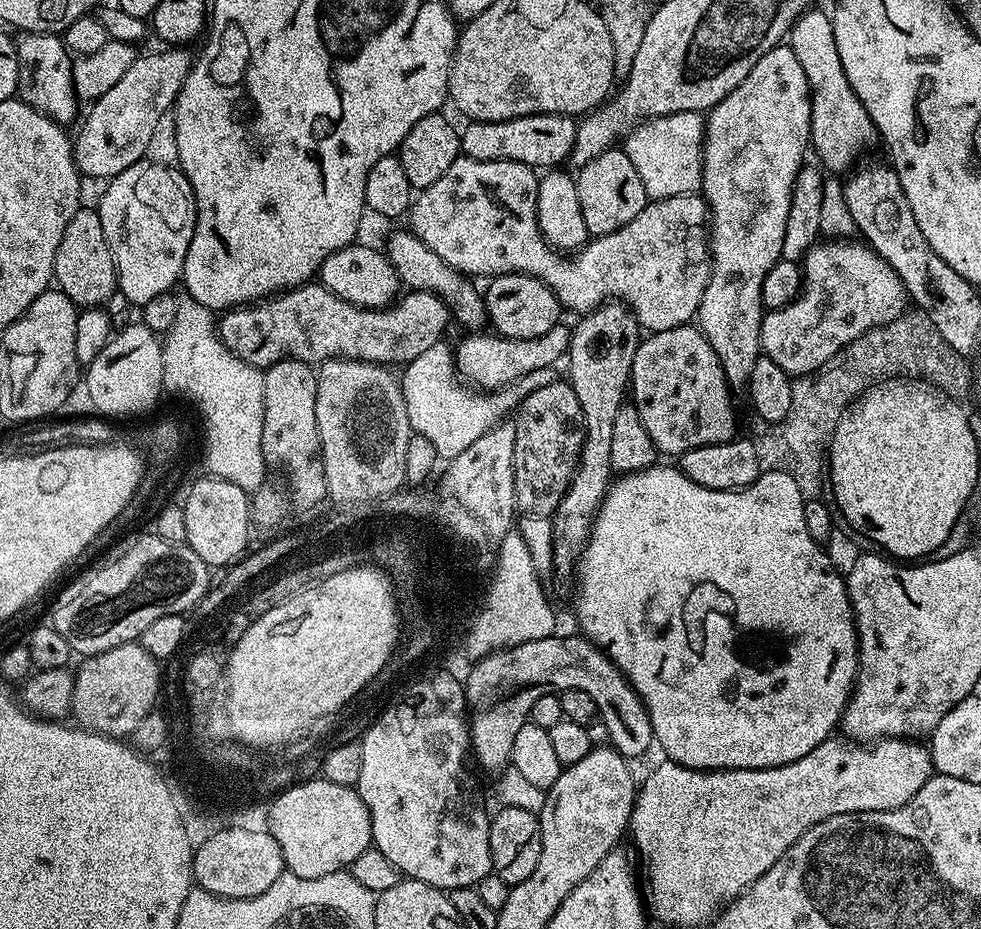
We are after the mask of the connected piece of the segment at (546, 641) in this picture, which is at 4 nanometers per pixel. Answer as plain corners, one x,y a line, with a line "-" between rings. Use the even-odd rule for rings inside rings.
553,634
537,641
522,642
520,645
491,652
472,664
473,668
469,670
468,680
466,679
464,684
464,695
466,712
470,717
470,752
475,763
477,760
484,768
500,768
503,764
507,765
512,759
514,734
518,734
518,730
522,730
522,726
531,717
534,702
538,702
538,698
543,696
564,692
567,688
586,690
586,694
594,698
597,709
602,710
602,721
609,731
608,744
626,758
640,756
648,747
653,747
654,737
648,708
639,694
632,689
627,676
616,667
616,663
603,648
583,635
575,635

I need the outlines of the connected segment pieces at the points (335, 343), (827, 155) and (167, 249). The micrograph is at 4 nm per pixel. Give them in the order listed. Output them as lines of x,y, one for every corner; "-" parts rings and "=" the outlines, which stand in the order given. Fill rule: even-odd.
319,282
289,288
251,306
225,311
218,320
220,341
238,358
261,370
279,360
301,360
319,366
326,360
369,360
372,364
403,366
429,346
441,343
450,313
433,292
405,291
386,308
359,308
=
818,8
808,9
792,24
788,45
794,50
802,70
806,73
808,92
811,94
811,149
813,153
816,152
819,158
817,161
829,173
847,173
857,163
856,157
873,140
875,142
878,133
842,70
831,17
=
152,159
140,160
113,176
96,202
103,237
115,262
117,289
136,306
176,286
196,225
196,199
189,180
179,167

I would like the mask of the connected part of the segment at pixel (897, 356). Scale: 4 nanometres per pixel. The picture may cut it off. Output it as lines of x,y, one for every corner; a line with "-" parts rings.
901,318
892,320
889,324
881,324
878,328
859,336
852,344
848,344
830,358
817,370
808,376
802,376
792,381
792,405
790,414
767,429
761,440
758,440
760,463
765,469
774,472
785,472
798,482
798,490
802,490
805,501
818,500
825,495
828,479
828,455
832,449
834,430
842,418
842,414
852,405
856,397
861,396
868,388
875,387
883,380
894,380
894,374
920,374
920,378
940,380
944,386
944,345
946,338
938,332
935,326
928,323
927,319
908,320

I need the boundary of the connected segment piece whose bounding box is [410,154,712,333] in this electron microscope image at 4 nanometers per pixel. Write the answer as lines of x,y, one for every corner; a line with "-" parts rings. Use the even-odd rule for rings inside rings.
462,154
456,159
454,166
450,166
450,170
446,170
446,174
442,174
442,178
438,178
438,182
434,182
434,186
423,189
413,199
410,209
410,217
412,216
410,231
422,242
426,242
426,246
430,246
430,250
434,250
434,254
438,254
438,258
442,258
442,262
446,262
452,268
457,268
459,272
463,272
469,278
477,278
476,276
491,278
494,276
505,276
511,272
525,272
534,278
544,280
546,286
550,286
552,292
558,298
561,309
568,311
569,308
570,311
576,312
575,314
593,312
600,305
609,302
623,302
631,307
633,314
636,316
636,321
640,323
641,329
653,333
670,330
671,328
685,327
691,321
688,319
691,316
693,319
699,313
702,294
708,285
708,275
712,272
710,217
708,215
708,204
704,201
703,195
693,194
691,196
679,196
678,198
666,198
665,200
653,200
642,210
642,214
638,214
638,218
634,218
634,222
626,222
626,226
622,226
616,232
589,239
583,248
573,251
571,254
561,254
540,233
540,227
536,225
537,198
537,173
533,169
526,167
525,164
510,162
509,160
475,160

